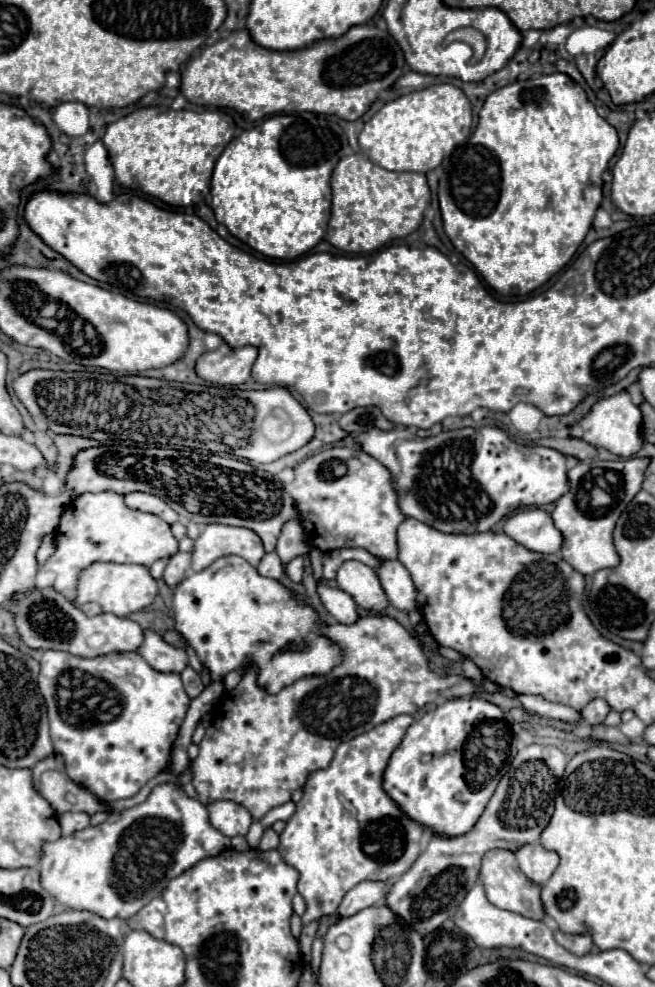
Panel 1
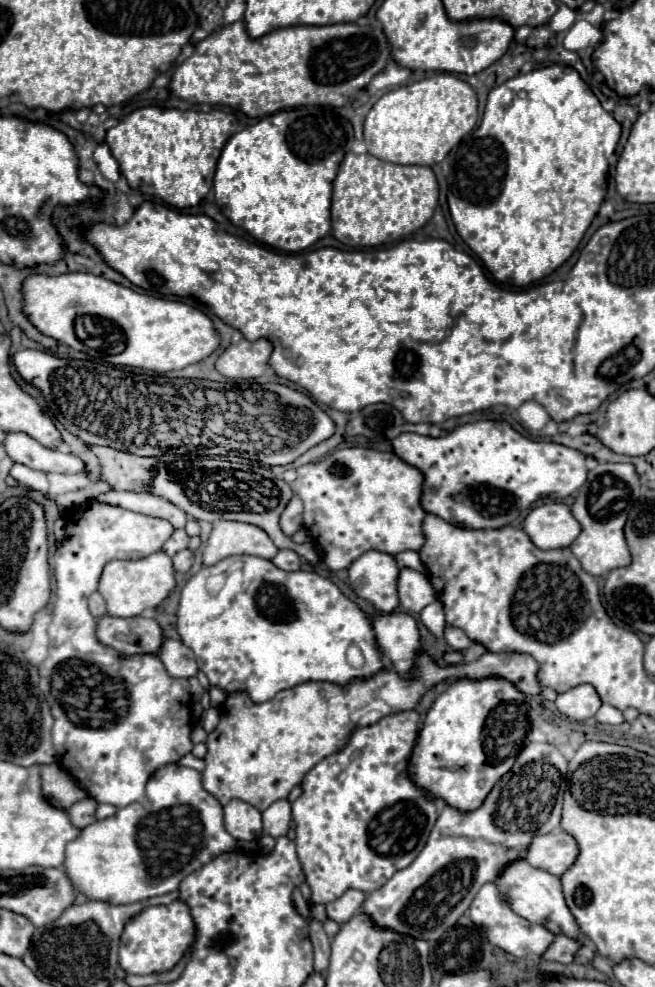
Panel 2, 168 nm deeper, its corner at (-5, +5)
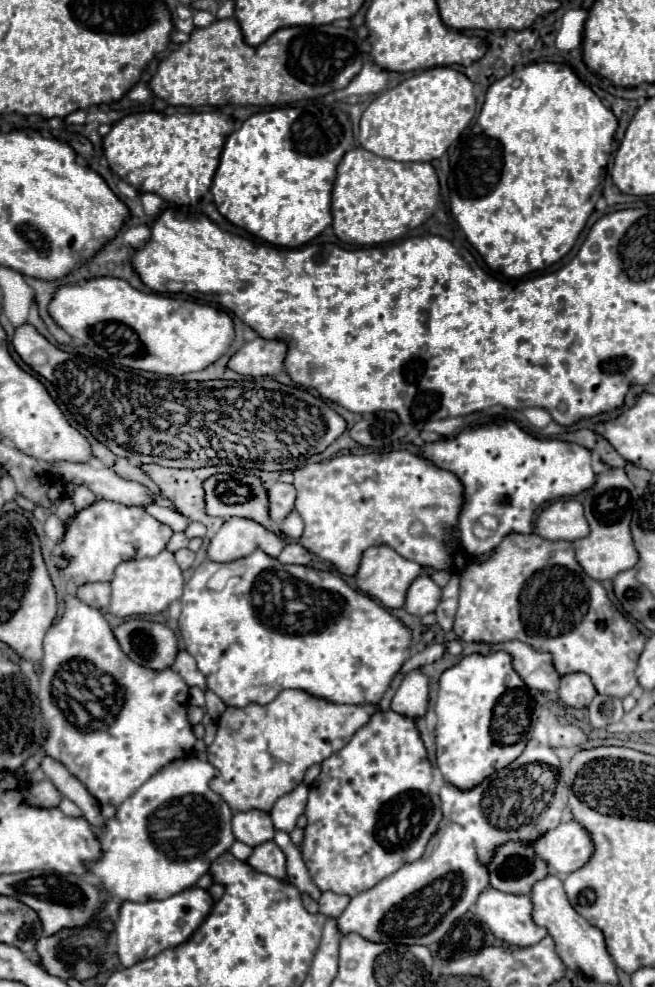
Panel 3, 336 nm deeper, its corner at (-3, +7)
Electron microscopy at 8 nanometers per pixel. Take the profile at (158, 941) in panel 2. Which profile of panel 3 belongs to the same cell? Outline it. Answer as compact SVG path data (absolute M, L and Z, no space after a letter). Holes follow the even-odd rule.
M190 888L178 892L166 900L148 900L148 902L122 902L118 920L114 924L116 932L116 954L122 966L134 966L146 958L154 958L168 948L184 944L190 934L202 924L206 914L212 908L212 898L202 888Z

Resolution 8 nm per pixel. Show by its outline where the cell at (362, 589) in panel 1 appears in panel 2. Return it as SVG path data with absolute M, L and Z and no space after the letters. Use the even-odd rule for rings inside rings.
M370 550L362 554L350 568L350 588L358 598L368 600L380 612L394 612L398 606L398 582L400 566L392 554Z

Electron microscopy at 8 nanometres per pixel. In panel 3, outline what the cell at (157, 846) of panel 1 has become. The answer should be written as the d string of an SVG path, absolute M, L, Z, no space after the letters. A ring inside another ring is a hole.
M188 756L182 760L172 760L162 770L158 770L142 788L138 788L134 796L130 796L124 804L118 806L116 816L104 822L102 834L98 838L102 846L100 860L84 862L88 872L100 878L108 896L132 902L148 902L178 894L194 886L196 880L208 872L208 866L222 852L230 850L232 842L236 840L230 828L232 810L230 806L226 808L226 802L208 786L210 778L214 778L216 774L216 768L204 758Z

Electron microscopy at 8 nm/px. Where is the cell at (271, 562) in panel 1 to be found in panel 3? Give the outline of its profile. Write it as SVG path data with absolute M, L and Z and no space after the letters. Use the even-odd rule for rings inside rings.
M288 544L288 546L284 546L284 550L282 550L282 554L278 556L278 560L280 560L282 564L310 564L312 556L310 556L310 552L308 552L306 548L302 548L300 544Z

